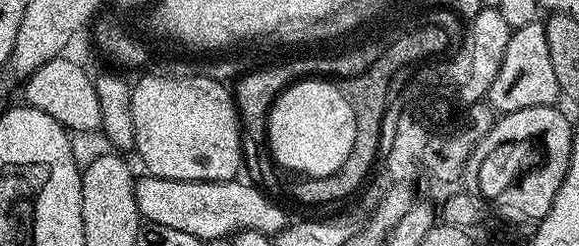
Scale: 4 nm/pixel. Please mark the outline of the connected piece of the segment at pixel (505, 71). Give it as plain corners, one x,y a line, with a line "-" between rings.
535,21
511,30
508,49
504,49
504,61
500,61
500,73
492,81
488,102
495,112
507,115
516,109
552,107
559,102
560,92
556,72
552,69
552,57
548,54
546,28

